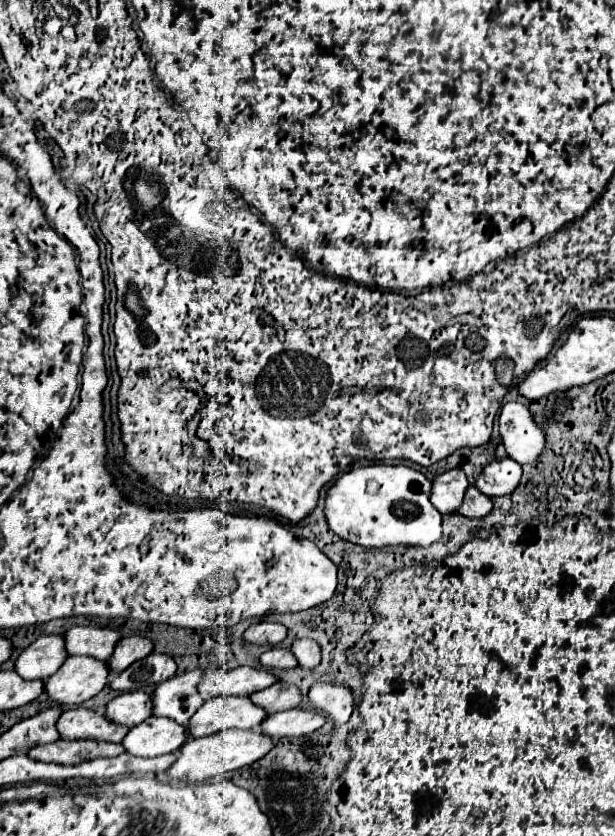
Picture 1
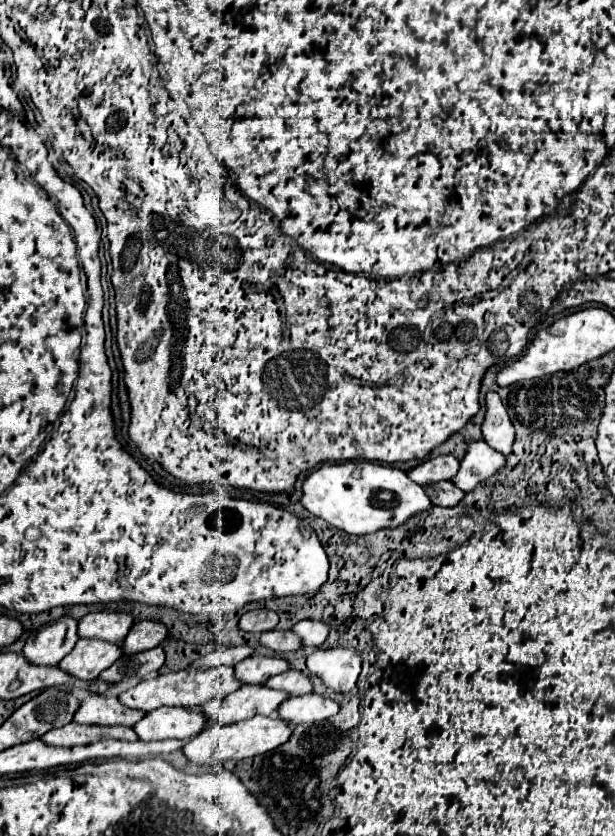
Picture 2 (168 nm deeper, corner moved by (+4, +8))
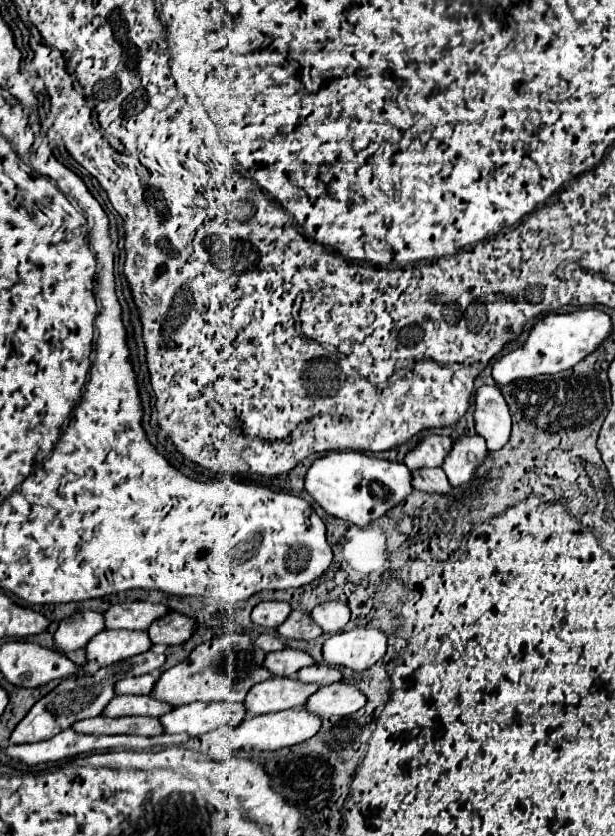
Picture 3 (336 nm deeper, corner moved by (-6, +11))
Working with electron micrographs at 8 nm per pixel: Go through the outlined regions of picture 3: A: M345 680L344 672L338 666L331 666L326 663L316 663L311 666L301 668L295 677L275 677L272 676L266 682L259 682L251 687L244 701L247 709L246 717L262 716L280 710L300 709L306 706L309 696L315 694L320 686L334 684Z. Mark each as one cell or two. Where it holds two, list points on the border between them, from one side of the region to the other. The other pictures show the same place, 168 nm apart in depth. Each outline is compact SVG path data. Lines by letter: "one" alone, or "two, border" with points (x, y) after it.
A: two, border (293, 677), (300, 681), (315, 682), (320, 685)

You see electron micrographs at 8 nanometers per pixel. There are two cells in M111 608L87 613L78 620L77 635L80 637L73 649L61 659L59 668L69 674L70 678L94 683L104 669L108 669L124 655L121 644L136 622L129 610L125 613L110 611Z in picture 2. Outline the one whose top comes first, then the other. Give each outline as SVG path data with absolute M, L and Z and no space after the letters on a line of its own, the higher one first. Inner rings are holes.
M111 608L87 613L78 620L77 635L80 639L97 639L107 643L122 643L136 622L129 610L125 613L110 611Z
M79 638L58 666L70 678L94 683L101 671L113 666L123 655L121 644Z

